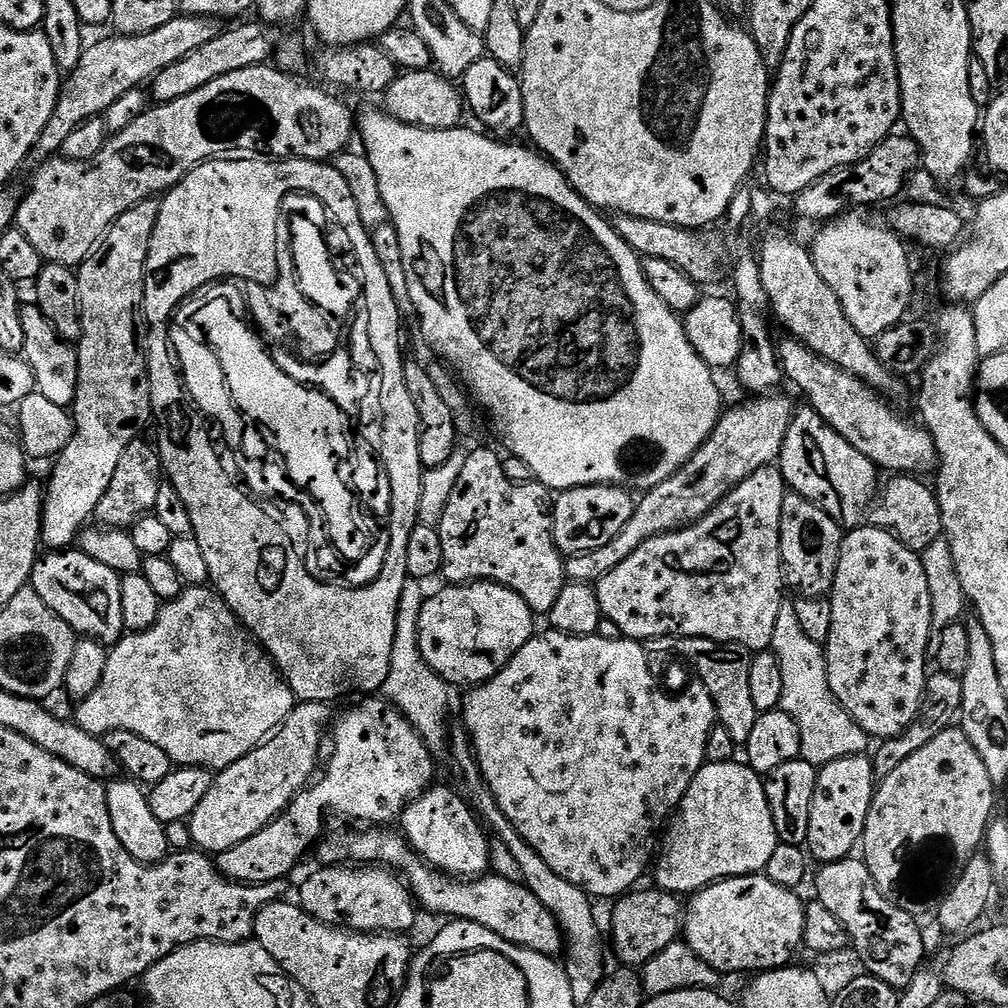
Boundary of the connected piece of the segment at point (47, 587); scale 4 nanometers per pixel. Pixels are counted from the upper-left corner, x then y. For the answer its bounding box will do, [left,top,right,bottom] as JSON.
[30,550,125,646]

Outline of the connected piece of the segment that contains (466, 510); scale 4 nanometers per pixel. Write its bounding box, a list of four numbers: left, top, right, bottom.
[440,448,566,614]

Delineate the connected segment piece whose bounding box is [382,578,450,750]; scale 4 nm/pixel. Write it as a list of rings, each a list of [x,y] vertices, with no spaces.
[[[409,578],[402,590],[402,598],[398,602],[396,629],[394,630],[394,650],[390,654],[390,674],[386,674],[382,696],[411,722],[429,749],[437,750],[436,748],[442,747],[443,744],[445,747],[446,744],[444,723],[448,720],[450,688],[422,658],[422,650],[418,642],[418,618],[422,614],[426,592],[420,588],[423,588],[421,581]]]

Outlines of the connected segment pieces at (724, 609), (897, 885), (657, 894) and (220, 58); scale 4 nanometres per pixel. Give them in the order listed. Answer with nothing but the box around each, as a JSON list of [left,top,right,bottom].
[[594,466,786,653],[862,726,998,918],[610,886,686,966],[151,23,274,104]]

